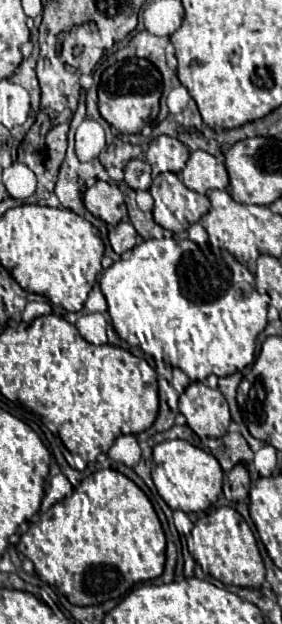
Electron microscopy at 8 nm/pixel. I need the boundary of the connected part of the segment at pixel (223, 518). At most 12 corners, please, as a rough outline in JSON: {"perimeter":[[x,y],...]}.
{"perimeter":[[234,508],[208,510],[186,538],[226,586],[262,586],[256,538]]}

